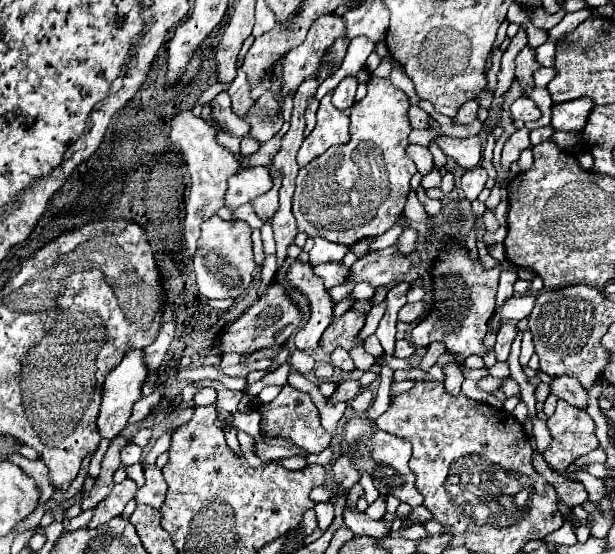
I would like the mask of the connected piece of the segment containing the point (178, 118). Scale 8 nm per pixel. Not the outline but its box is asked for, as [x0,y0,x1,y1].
[167,110,239,256]

